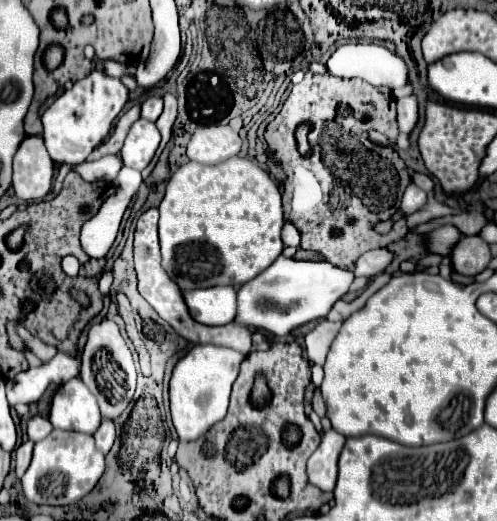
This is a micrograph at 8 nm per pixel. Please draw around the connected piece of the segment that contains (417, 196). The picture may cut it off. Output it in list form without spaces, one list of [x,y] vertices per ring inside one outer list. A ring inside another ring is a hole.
[[[411,183],[403,195],[403,201],[399,205],[399,211],[403,213],[403,217],[409,217],[411,213],[419,211],[423,205],[427,203],[427,193],[421,191],[415,183]]]

